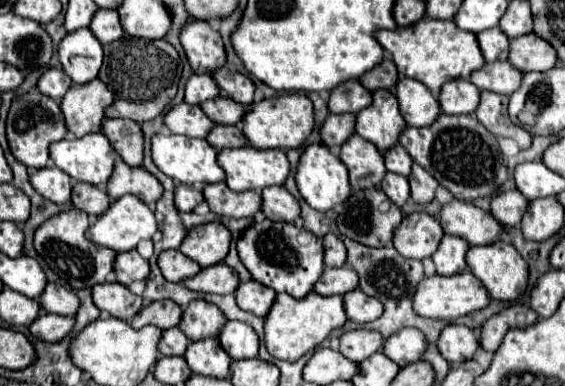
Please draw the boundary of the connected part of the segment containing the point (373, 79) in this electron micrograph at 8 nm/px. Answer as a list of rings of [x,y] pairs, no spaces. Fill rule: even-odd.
[[[389,53],[383,55],[383,61],[373,67],[373,71],[361,75],[361,85],[365,85],[369,91],[375,91],[375,89],[393,89],[395,83],[399,79],[399,73],[397,73],[397,67],[391,59]]]

